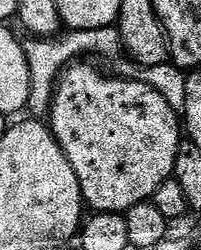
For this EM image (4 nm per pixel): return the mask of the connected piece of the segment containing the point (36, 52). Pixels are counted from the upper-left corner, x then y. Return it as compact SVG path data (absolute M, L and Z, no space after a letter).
M115 25L97 27L93 31L72 29L62 35L46 39L31 39L24 44L23 51L27 56L29 73L29 99L27 100L26 112L35 119L43 119L50 114L51 101L55 97L55 87L59 80L59 74L68 65L78 62L80 59L91 57L100 57L101 60L112 61L115 65L125 61L123 44L119 30Z

